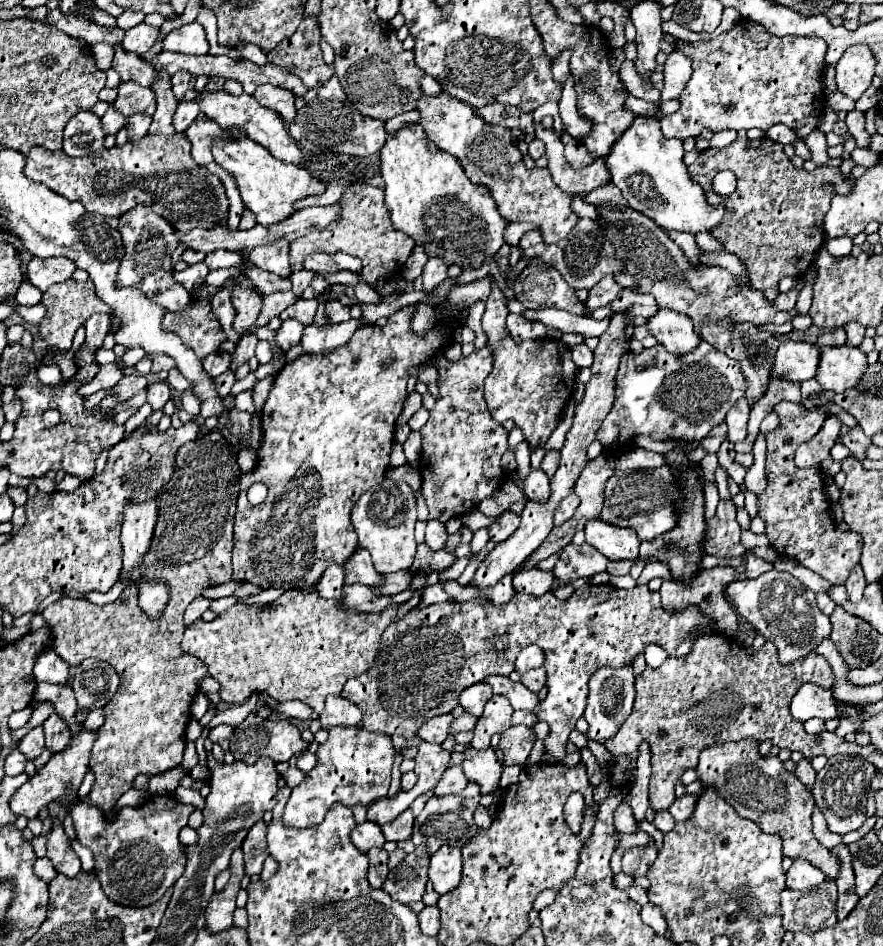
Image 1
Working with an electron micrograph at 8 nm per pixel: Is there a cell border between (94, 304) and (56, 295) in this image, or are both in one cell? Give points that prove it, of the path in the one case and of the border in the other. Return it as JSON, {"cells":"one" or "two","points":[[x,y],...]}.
{"cells":"one","points":[[73,307]]}

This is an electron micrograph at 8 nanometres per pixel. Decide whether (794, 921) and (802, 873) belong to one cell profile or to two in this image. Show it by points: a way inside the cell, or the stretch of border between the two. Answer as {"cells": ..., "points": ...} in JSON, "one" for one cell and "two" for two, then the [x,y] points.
{"cells":"two","points":[[787,887],[790,888],[790,890],[806,891],[807,889],[816,887],[818,884],[822,884],[822,882],[824,882],[824,880],[827,879]]}

